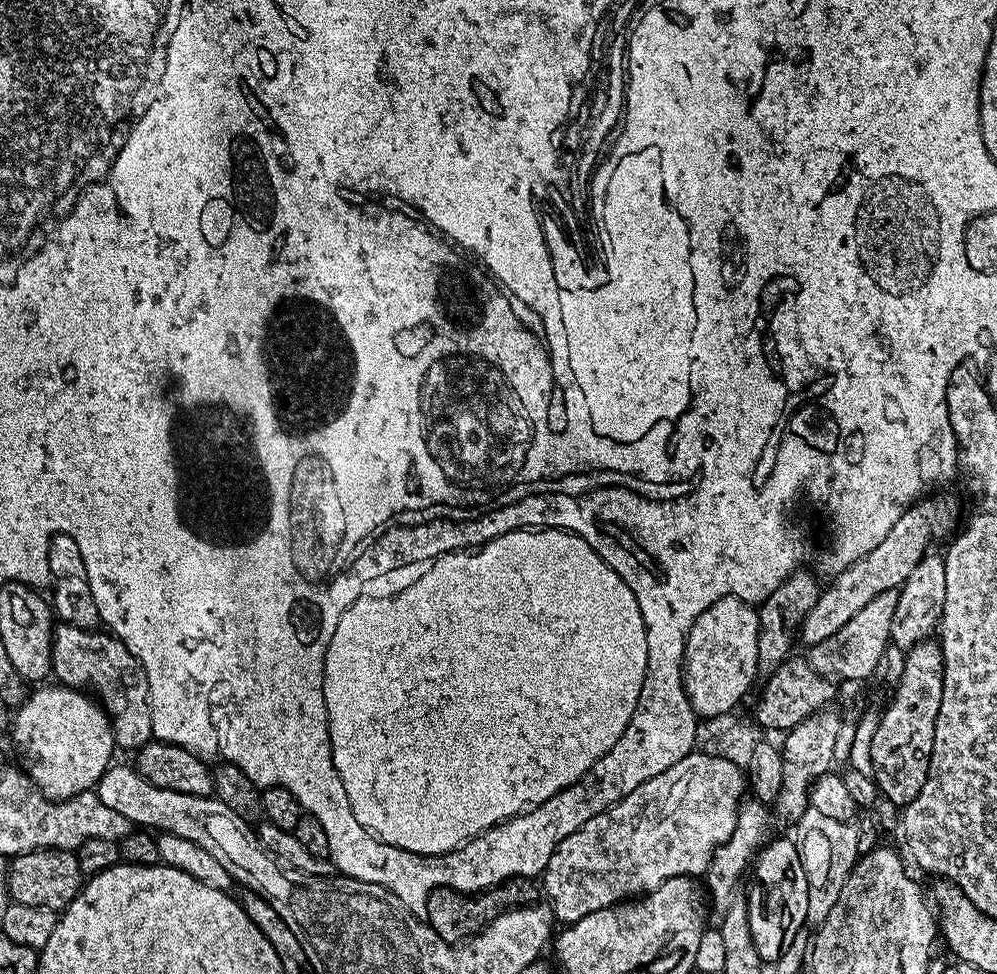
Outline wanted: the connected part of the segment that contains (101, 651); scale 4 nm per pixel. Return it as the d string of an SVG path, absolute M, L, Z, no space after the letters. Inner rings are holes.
M57 623L52 634L51 675L67 687L87 690L99 701L112 721L112 733L121 749L138 750L153 739L152 706L144 668L115 636L104 630Z

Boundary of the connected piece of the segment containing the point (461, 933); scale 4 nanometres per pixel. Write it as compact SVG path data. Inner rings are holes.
M518 874L513 880L505 880L498 887L489 888L488 891L479 894L455 892L452 888L436 888L428 895L426 901L426 907L428 907L426 923L447 944L459 945L461 942L475 936L476 933L484 931L503 912L511 912L513 908L531 905L538 896L537 881L535 884L532 880L535 879L524 874Z

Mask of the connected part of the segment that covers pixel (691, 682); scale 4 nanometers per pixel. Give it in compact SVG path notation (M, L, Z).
M724 596L718 602L713 604L703 612L692 623L692 629L688 631L688 641L684 647L684 689L690 698L690 706L696 711L697 717L709 718L716 715L729 715L733 710L732 707L747 694L752 688L752 683L755 682L756 676L760 672L760 663L758 662L758 634L760 632L760 613L753 605L749 604L747 600L740 600L737 596Z

